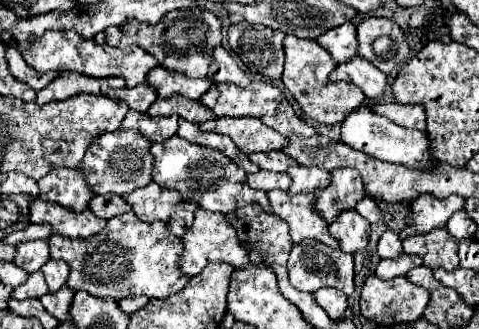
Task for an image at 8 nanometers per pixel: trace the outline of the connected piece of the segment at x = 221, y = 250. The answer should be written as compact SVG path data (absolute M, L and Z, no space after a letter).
M198 208L198 212L194 214L194 224L184 234L182 244L184 244L184 252L180 256L180 270L184 276L190 276L190 278L200 274L204 270L204 266L214 260L228 262L234 268L246 268L250 264L248 252L242 248L232 224L226 220L224 214L218 214L218 212L206 212L206 210Z

